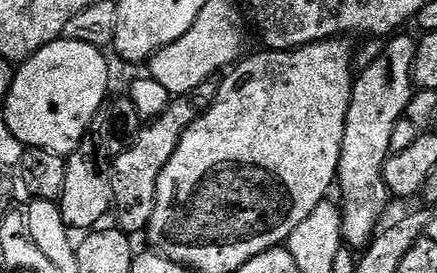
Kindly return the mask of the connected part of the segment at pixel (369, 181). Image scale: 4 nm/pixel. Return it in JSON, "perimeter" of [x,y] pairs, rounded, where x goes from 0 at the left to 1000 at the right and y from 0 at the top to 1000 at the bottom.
{"perimeter":[[[895,132],[860,231],[817,271],[792,425],[769,678],[776,696],[783,689],[783,879],[812,919],[842,908],[856,879],[876,821],[883,747],[897,736],[874,630],[897,568],[897,480],[906,451],[927,432],[929,399],[952,337],[947,223],[957,212],[957,150],[920,132]]]}

